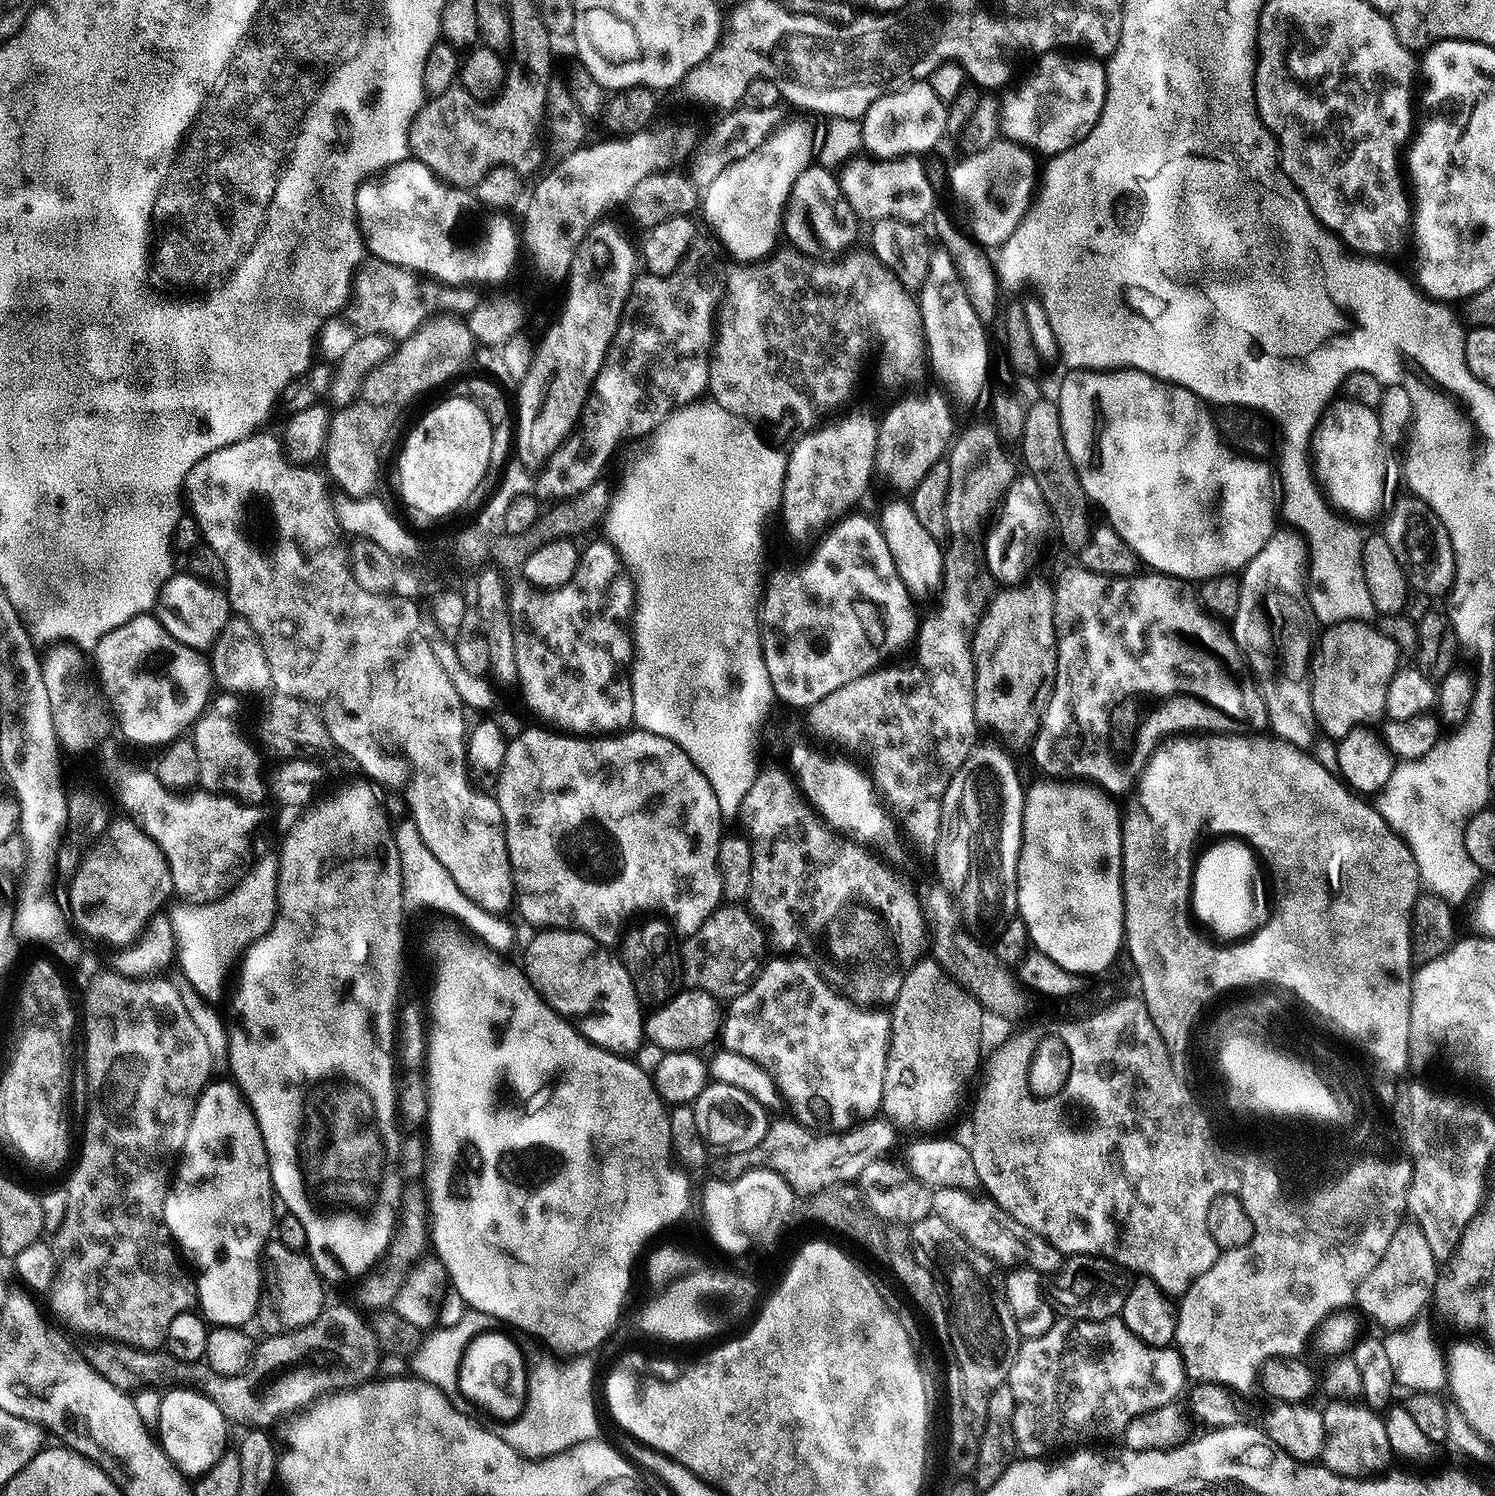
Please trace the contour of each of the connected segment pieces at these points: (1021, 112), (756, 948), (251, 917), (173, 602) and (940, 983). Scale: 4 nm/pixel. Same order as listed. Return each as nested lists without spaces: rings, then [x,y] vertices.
[[[1056,50],[1044,53],[1039,57],[1037,64],[1040,65],[1013,92],[1003,93],[1000,101],[1000,130],[1007,139],[1021,144],[1023,148],[1031,148],[1033,153],[1051,158],[1072,148],[1079,140],[1086,138],[1090,130],[1094,130],[1106,98],[1108,74],[1105,65],[1099,59],[1085,58],[1080,54],[1064,55]]]
[[[728,902],[716,909],[702,926],[683,941],[678,952],[678,968],[689,989],[717,998],[739,996],[762,967],[760,955],[766,949],[766,932],[747,907]]]
[[[275,851],[268,852],[250,868],[251,866],[241,875],[235,887],[220,900],[198,905],[176,902],[176,905],[172,908],[170,906],[168,910],[181,975],[185,980],[192,976],[188,984],[198,996],[209,1002],[220,1000],[216,992],[225,993],[230,976],[224,973],[224,968],[231,972],[234,968],[228,963],[228,959],[236,960],[239,954],[253,943],[252,936],[263,939],[272,926],[268,918],[276,918],[276,903],[279,897],[277,882],[277,872],[280,869],[279,855]]]
[[[191,574],[183,575],[169,575],[168,581],[161,586],[160,595],[154,600],[154,615],[179,644],[197,650],[211,649],[230,618],[228,597],[207,580],[199,580]]]
[[[920,958],[912,966],[916,972],[909,968],[904,973],[904,996],[898,993],[890,1008],[892,1041],[888,1047],[882,1112],[887,1119],[900,1126],[940,1128],[959,1110],[960,1099],[968,1088],[968,1079],[976,1072],[985,1013],[979,1002],[964,989],[964,985],[959,980],[953,980],[936,959]]]

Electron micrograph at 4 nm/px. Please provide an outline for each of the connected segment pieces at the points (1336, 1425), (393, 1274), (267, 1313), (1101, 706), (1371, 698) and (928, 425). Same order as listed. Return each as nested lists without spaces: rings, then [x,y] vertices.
[[[1333,1399],[1328,1405],[1329,1408],[1323,1409],[1326,1426],[1323,1467],[1340,1476],[1357,1478],[1372,1478],[1383,1473],[1391,1465],[1388,1463],[1394,1460],[1390,1438],[1386,1438],[1383,1415],[1364,1402],[1353,1402],[1351,1399]]]
[[[420,1186],[412,1191],[405,1191],[404,1199],[398,1213],[398,1220],[404,1223],[404,1228],[397,1227],[391,1244],[387,1245],[382,1263],[371,1274],[365,1275],[359,1281],[361,1309],[374,1308],[384,1310],[395,1301],[396,1295],[408,1269],[416,1264],[421,1256],[425,1255],[430,1244],[430,1221],[428,1219],[428,1197],[425,1189]]]
[[[279,1240],[267,1241],[261,1252],[262,1289],[257,1307],[257,1321],[267,1335],[283,1335],[304,1328],[314,1320],[325,1305],[322,1280],[307,1255],[290,1250]]]
[[[1081,566],[1068,568],[1054,580],[1054,626],[1056,627],[1056,674],[1052,682],[1052,694],[1042,709],[1038,731],[1030,745],[1030,753],[1036,759],[1043,775],[1048,778],[1071,778],[1076,782],[1091,782],[1112,798],[1126,794],[1126,786],[1134,774],[1140,774],[1152,753],[1165,740],[1177,734],[1236,734],[1241,730],[1264,730],[1269,727],[1264,700],[1259,687],[1251,679],[1243,680],[1236,671],[1242,668],[1242,651],[1227,627],[1207,611],[1197,593],[1192,592],[1185,581],[1163,574],[1144,576],[1103,576]]]
[[[1344,620],[1341,623],[1336,623],[1329,625],[1325,630],[1324,634],[1319,635],[1313,658],[1310,662],[1310,679],[1312,681],[1312,705],[1314,706],[1316,723],[1318,725],[1319,731],[1323,733],[1325,737],[1328,738],[1339,738],[1341,736],[1345,736],[1346,734],[1350,734],[1350,730],[1354,730],[1355,728],[1363,728],[1365,726],[1375,725],[1375,720],[1380,716],[1381,718],[1385,715],[1385,700],[1386,700],[1386,690],[1389,689],[1389,682],[1393,678],[1393,674],[1395,674],[1400,666],[1400,653],[1397,648],[1397,644],[1392,642],[1390,638],[1384,636],[1384,634],[1380,633],[1371,623],[1362,620]]]
[[[932,392],[929,396],[904,396],[885,414],[884,421],[882,419],[879,421],[876,433],[875,469],[900,491],[897,493],[910,494],[920,485],[922,478],[926,478],[929,470],[945,459],[953,440],[952,408],[938,393]]]

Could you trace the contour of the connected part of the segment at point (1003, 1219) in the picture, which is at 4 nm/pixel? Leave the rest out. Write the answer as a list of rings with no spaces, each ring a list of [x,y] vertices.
[[[939,1188],[932,1198],[933,1215],[945,1219],[976,1250],[981,1250],[1000,1266],[1010,1262],[1020,1264],[1030,1259],[1029,1267],[1042,1274],[1054,1274],[1060,1268],[1062,1254],[1052,1244],[1034,1235],[1028,1227],[1006,1214],[990,1198],[982,1196],[982,1199],[978,1199],[974,1195],[969,1189]]]

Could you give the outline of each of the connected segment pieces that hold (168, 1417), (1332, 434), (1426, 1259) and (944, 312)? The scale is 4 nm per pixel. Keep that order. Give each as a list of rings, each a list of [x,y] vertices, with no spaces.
[[[173,1386],[168,1391],[172,1396],[164,1392],[168,1400],[163,1396],[161,1398],[164,1412],[158,1411],[158,1418],[154,1423],[155,1431],[158,1433],[161,1446],[168,1444],[164,1453],[172,1459],[172,1465],[189,1478],[199,1478],[203,1472],[210,1470],[210,1466],[214,1466],[214,1462],[218,1462],[218,1458],[223,1456],[229,1447],[229,1421],[224,1419],[218,1406],[212,1408],[214,1402],[208,1404],[210,1398],[200,1400],[201,1392],[197,1396],[192,1396],[193,1388]]]
[[[1336,398],[1324,409],[1324,415],[1312,434],[1310,455],[1314,465],[1314,478],[1320,484],[1323,495],[1328,497],[1329,505],[1356,522],[1372,520],[1376,515],[1379,517],[1385,511],[1386,501],[1389,499],[1388,488],[1402,480],[1401,465],[1392,457],[1393,449],[1382,438],[1376,413],[1377,409],[1362,406],[1362,402]]]
[[[1402,1222],[1394,1230],[1390,1244],[1382,1254],[1381,1260],[1360,1279],[1356,1288],[1355,1307],[1365,1317],[1369,1316],[1376,1324],[1381,1324],[1384,1330],[1402,1329],[1421,1315],[1434,1296],[1438,1279],[1436,1272],[1438,1256],[1432,1252],[1426,1242],[1426,1234],[1415,1222]]]
[[[943,248],[933,251],[928,257],[928,269],[926,270],[926,282],[918,289],[918,303],[920,305],[920,317],[924,323],[924,338],[926,350],[930,355],[930,364],[937,374],[942,376],[948,388],[964,404],[976,404],[984,387],[990,380],[990,364],[988,368],[988,332],[989,329],[980,321],[978,314],[974,314],[974,306],[970,306],[970,298],[966,294],[966,286],[956,269],[956,263],[951,254]]]

